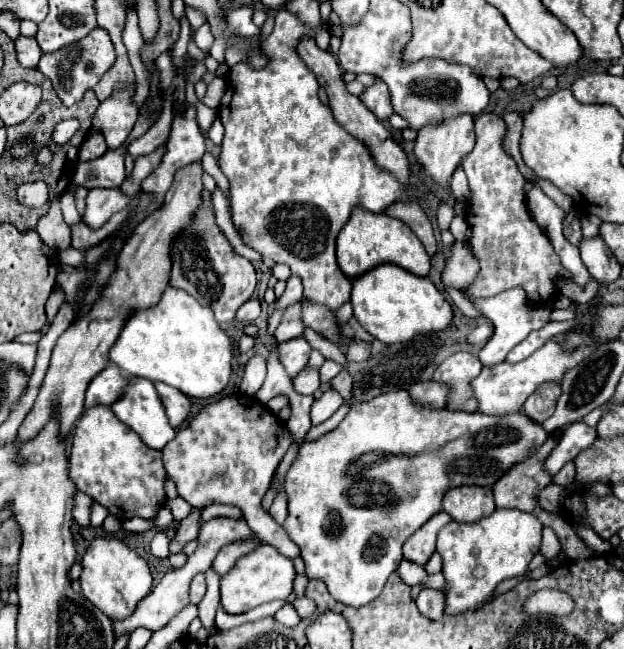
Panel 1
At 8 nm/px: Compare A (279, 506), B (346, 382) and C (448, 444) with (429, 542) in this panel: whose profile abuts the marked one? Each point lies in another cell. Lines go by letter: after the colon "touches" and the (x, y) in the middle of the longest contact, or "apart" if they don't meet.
A: apart
B: apart
C: touches (415, 531)

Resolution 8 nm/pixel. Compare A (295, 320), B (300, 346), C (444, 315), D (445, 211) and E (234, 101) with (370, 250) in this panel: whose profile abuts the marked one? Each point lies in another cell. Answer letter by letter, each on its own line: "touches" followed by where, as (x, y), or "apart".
A: apart
B: apart
C: touches (391, 264)
D: apart
E: touches (339, 233)

